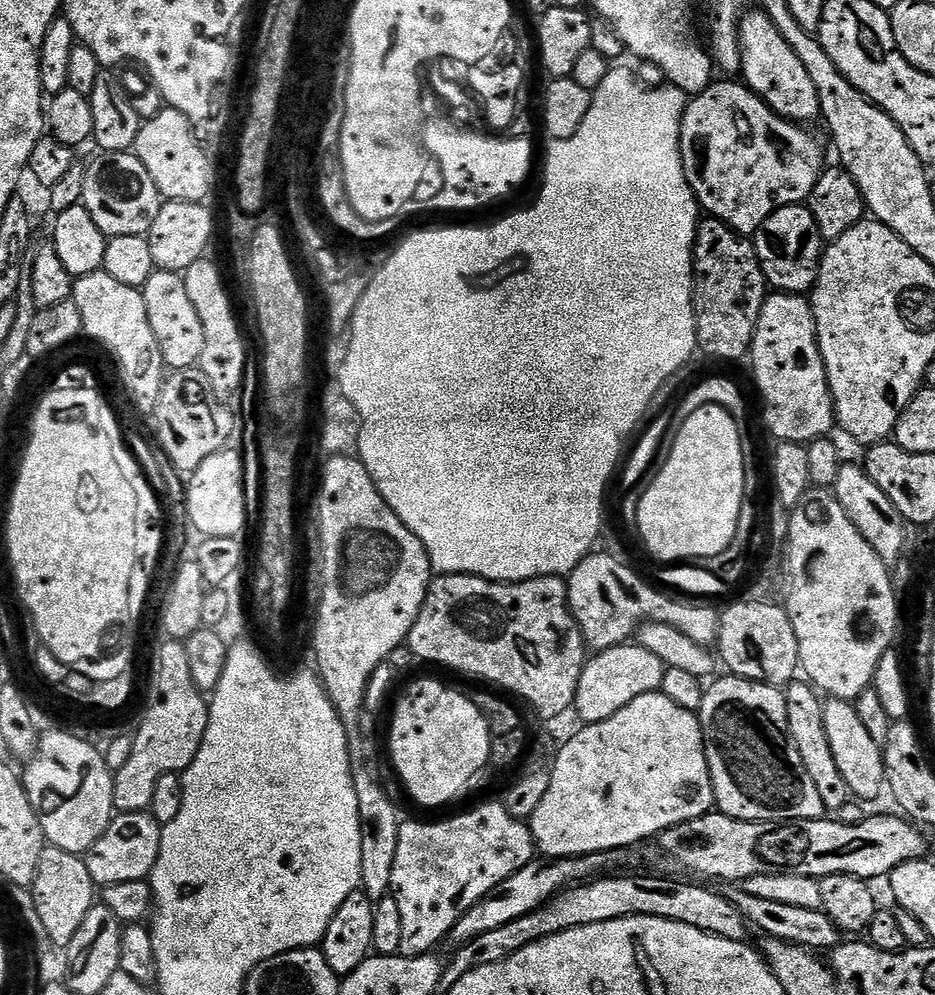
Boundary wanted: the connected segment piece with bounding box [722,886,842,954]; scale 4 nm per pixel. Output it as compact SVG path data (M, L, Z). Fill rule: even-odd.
M728 886L723 889L722 895L742 914L745 925L765 932L765 937L781 940L787 944L796 944L800 948L809 949L817 954L827 953L829 950L839 948L842 943L842 933L839 926L820 908L803 908L802 906L786 906L786 902L774 902L770 898L758 898L750 894L743 887Z

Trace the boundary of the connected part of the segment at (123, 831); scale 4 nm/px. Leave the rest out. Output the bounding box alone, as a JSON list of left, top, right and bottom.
[86,811,161,886]

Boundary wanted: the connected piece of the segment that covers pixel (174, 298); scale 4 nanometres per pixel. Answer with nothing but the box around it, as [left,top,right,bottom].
[142,270,206,370]

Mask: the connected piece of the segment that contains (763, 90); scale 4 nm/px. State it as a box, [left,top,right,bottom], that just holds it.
[740,10,821,126]

